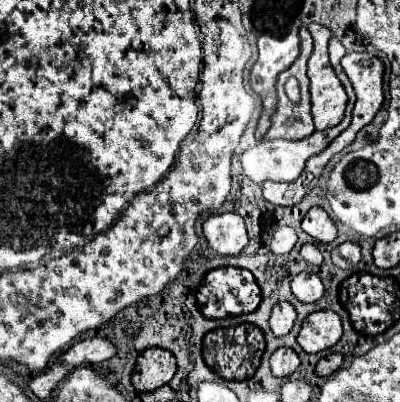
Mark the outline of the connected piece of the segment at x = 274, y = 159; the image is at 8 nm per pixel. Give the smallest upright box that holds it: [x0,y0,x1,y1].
[242,39,356,185]

